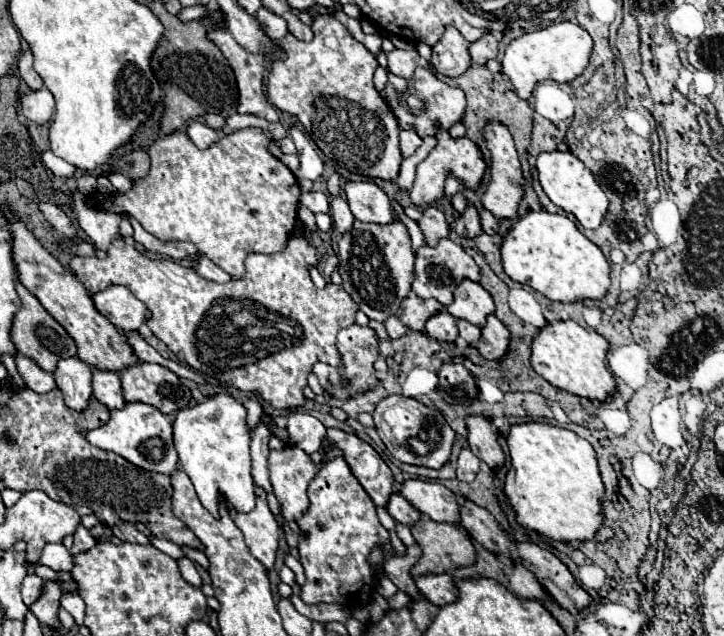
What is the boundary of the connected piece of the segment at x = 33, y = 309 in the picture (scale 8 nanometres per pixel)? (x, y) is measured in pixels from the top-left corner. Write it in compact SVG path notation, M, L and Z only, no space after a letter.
M19 281L15 283L19 299L21 299L21 309L17 311L17 315L13 317L13 327L11 327L11 341L15 343L15 347L29 359L33 359L41 369L45 371L53 371L55 363L57 363L57 355L69 355L73 357L77 353L75 349L75 341L69 337L69 333L43 309L43 305L37 301L37 297L33 297Z

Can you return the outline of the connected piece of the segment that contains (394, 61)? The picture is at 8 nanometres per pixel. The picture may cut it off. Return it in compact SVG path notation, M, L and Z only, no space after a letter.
M393 49L391 53L387 53L387 61L389 61L387 67L389 67L389 71L393 75L409 79L413 75L413 71L419 67L421 57L419 57L419 53L415 49L409 49L409 51Z

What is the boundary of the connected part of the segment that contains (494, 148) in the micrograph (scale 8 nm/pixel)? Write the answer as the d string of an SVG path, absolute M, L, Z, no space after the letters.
M487 121L483 125L483 137L487 143L487 149L491 151L491 179L483 193L483 207L489 209L497 219L513 219L517 215L517 205L523 199L523 187L521 187L521 163L517 157L517 151L513 147L513 137L509 129L499 121Z

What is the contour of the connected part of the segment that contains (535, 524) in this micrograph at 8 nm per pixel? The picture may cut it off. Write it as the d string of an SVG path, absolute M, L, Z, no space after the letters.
M519 423L507 435L511 469L503 493L521 527L555 541L593 539L601 525L601 495L605 491L593 447L569 429L549 423Z

